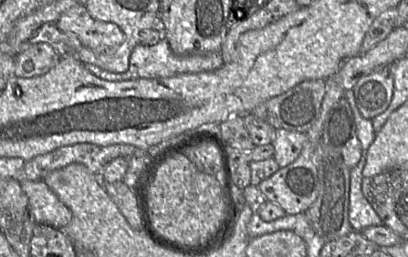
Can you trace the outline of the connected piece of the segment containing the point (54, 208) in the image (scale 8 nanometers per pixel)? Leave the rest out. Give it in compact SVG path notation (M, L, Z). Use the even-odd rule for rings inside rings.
M45 181L21 183L28 197L28 207L36 224L46 224L57 229L66 227L72 218L70 209L60 201Z

